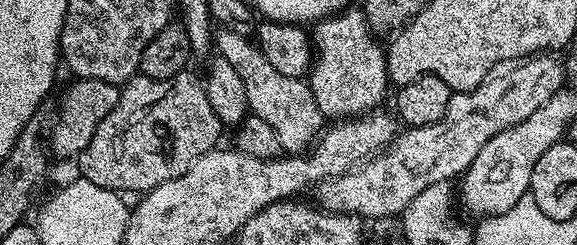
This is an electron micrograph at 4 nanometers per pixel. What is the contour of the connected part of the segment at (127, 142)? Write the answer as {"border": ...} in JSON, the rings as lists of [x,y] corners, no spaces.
{"border":[[[191,70],[179,72],[168,80],[158,80],[149,78],[142,74],[136,74],[122,85],[117,106],[101,118],[101,126],[97,126],[97,134],[93,134],[93,139],[89,141],[89,146],[78,156],[78,175],[84,180],[93,182],[93,186],[108,188],[110,192],[128,194],[127,192],[152,192],[161,182],[169,182],[197,158],[201,158],[205,153],[212,151],[219,140],[219,135],[225,132],[225,126],[213,114],[213,106],[209,106],[207,91],[203,89],[203,80],[195,77]]]}

